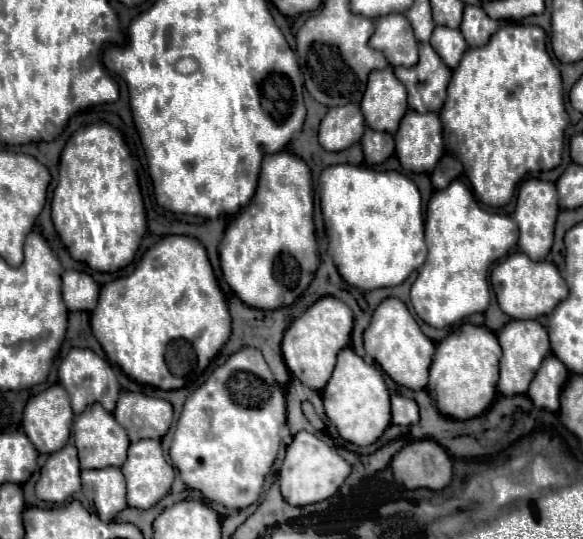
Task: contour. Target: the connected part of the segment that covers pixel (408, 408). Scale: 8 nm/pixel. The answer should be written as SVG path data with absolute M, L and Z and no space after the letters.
M393 394L391 396L391 422L393 424L401 424L401 426L411 426L415 422L419 422L419 408L417 402L411 398L405 398L401 394Z

